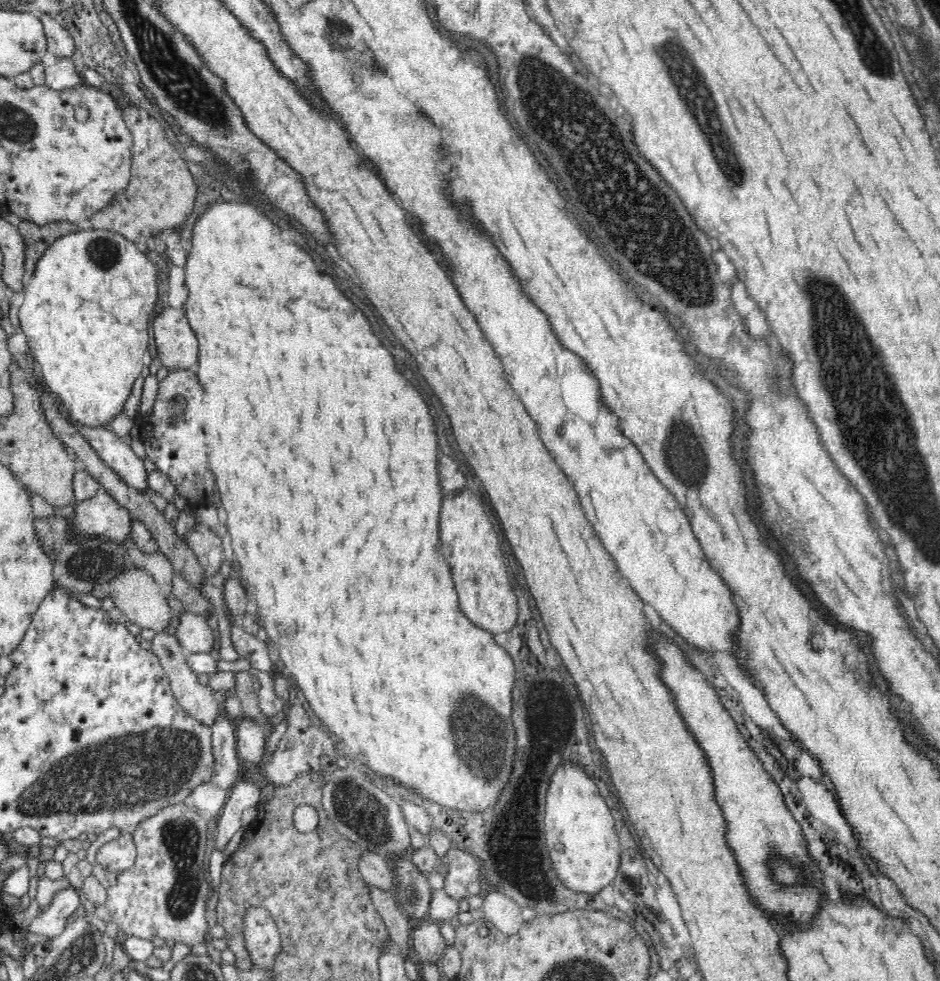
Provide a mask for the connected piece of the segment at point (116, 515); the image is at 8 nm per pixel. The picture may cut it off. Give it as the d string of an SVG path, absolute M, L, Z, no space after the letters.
M100 488L92 498L76 502L72 530L79 538L99 536L122 543L131 536L130 515L132 513L127 508L120 506L112 495L109 495L104 488Z

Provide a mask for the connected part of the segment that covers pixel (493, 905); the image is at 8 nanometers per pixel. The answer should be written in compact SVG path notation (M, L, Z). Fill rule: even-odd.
M489 892L481 909L484 919L508 936L516 935L524 923L523 908L502 892Z

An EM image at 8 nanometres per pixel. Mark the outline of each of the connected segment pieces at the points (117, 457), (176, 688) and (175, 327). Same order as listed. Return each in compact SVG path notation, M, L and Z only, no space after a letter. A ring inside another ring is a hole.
M74 422L77 432L98 453L102 462L119 476L123 484L137 492L146 492L148 472L144 469L143 460L132 451L124 438L117 436L108 427L92 428Z
M166 632L156 633L151 642L151 650L159 658L163 666L163 673L168 675L173 695L177 698L178 704L190 716L194 717L194 720L198 721L199 724L206 725L206 728L212 730L214 724L220 718L220 710L222 707L215 699L215 691L206 684L204 678L187 665L187 655L182 650L182 645L180 645L176 636Z
M166 306L154 320L157 356L168 370L196 369L199 343L185 312Z

